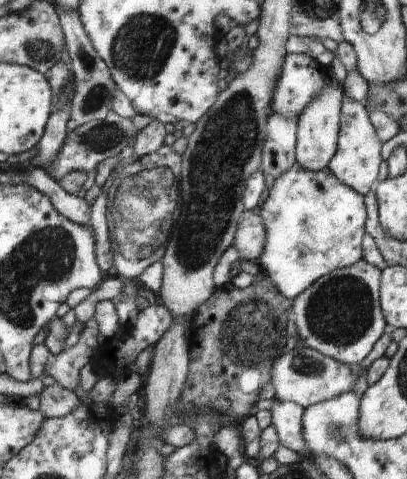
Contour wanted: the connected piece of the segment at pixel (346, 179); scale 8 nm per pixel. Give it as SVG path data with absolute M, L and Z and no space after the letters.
M343 97L343 115L340 122L339 150L328 168L353 191L359 195L369 194L369 189L379 177L381 163L381 142L376 128L373 127L369 111L357 100Z

